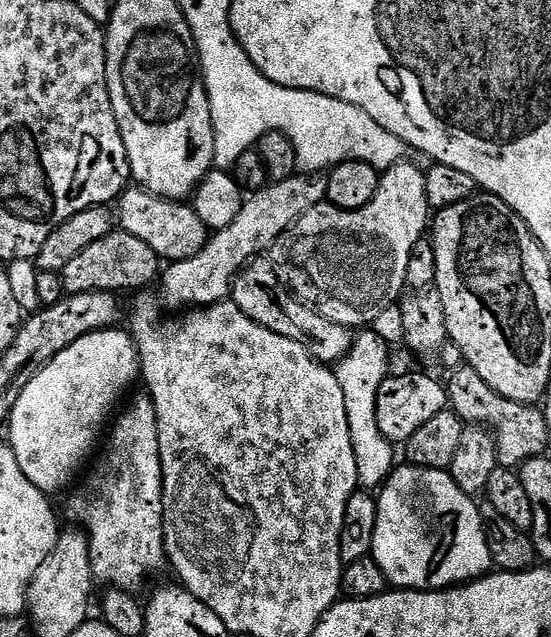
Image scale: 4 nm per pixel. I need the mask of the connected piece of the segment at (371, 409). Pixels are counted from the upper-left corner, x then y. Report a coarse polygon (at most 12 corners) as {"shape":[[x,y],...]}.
{"shape":[[353,338],[336,365],[358,484],[378,491],[395,446],[376,419],[391,350]]}

